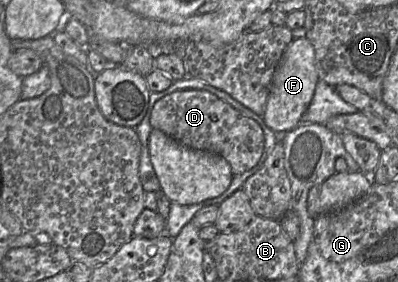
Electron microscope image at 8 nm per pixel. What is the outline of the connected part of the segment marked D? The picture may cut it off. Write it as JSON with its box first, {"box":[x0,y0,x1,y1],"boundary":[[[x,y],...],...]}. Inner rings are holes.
{"box":[150,90,264,176],"boundary":[[[178,90],[161,98],[152,109],[150,124],[186,147],[221,155],[230,164],[234,176],[252,169],[264,151],[264,134],[259,124],[206,90]]]}

